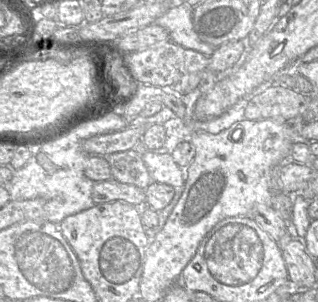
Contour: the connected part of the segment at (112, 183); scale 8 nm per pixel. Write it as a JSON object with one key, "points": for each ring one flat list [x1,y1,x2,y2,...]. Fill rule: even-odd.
{"points":[[113,178,94,182,91,197,95,204,115,200,126,201,139,208,146,204,145,189]]}

